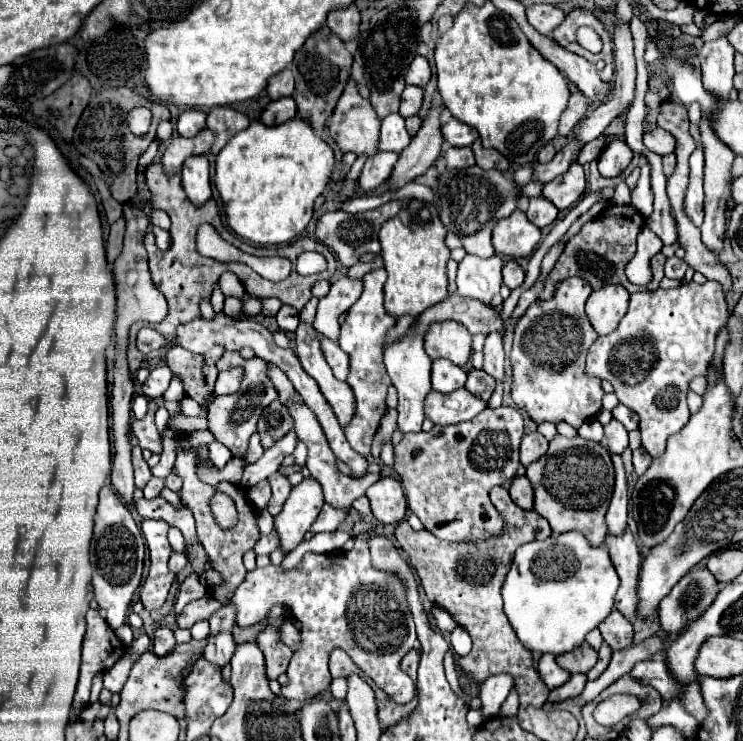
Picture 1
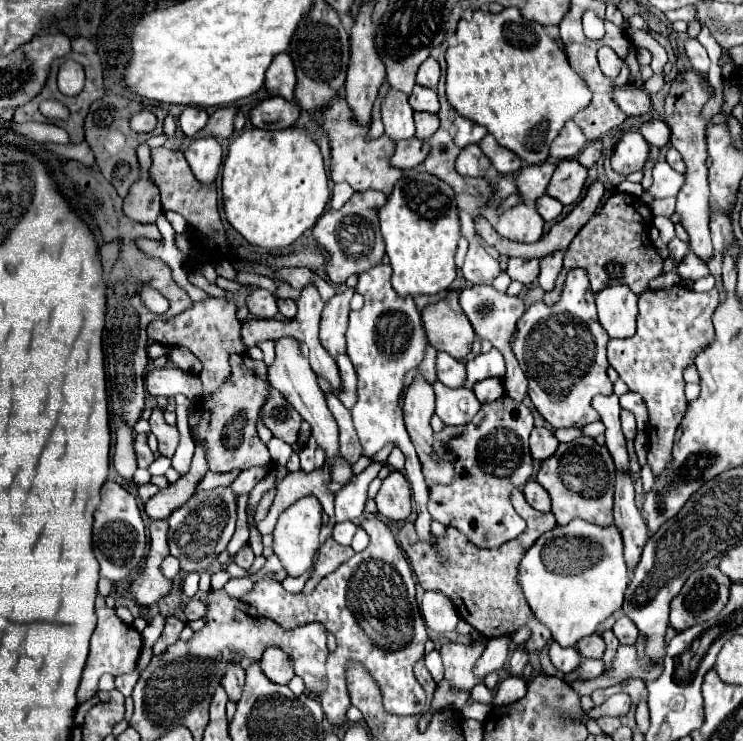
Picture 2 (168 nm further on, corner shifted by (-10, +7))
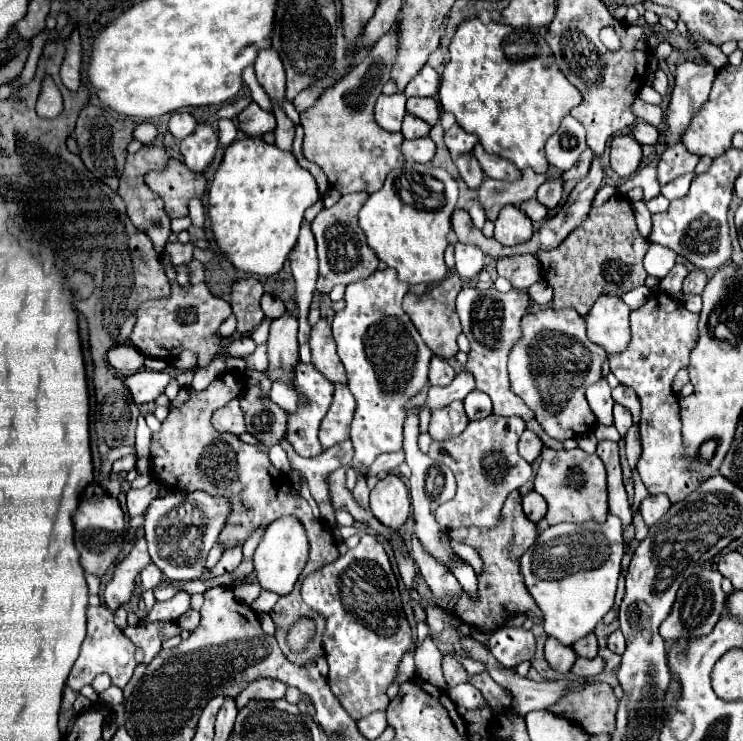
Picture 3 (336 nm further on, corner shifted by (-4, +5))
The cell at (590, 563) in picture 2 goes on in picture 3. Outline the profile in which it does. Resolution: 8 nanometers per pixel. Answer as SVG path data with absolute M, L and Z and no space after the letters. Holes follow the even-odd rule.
M608 515L604 523L558 523L538 535L536 543L522 555L522 575L544 615L544 631L548 637L572 645L594 631L598 621L614 605L622 555L622 521L614 515Z

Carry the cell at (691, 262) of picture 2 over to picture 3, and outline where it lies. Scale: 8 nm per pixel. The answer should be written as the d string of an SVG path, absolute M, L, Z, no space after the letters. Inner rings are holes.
M696 269L696 271L692 271L688 277L686 277L686 281L684 281L684 293L692 293L692 295L700 295L702 291L704 291L704 285L706 285L706 273L704 271L700 271L700 269Z

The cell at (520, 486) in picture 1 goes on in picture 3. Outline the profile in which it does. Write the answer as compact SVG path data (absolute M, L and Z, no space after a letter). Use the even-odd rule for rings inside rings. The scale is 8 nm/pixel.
M530 491L528 495L524 495L522 505L524 505L526 517L530 521L534 521L534 523L538 523L546 515L546 501L544 501L542 495L536 495L534 491Z

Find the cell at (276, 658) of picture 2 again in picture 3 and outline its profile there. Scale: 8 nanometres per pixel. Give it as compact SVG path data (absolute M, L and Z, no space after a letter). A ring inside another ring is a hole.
M258 679L256 683L250 683L236 697L236 707L240 711L250 701L276 701L276 699L284 699L284 695L286 695L286 685L284 683L276 683L274 679Z

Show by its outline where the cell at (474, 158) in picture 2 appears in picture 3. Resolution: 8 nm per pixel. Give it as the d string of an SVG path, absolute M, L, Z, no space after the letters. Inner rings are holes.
M472 153L460 155L460 157L456 159L456 167L458 167L458 171L460 171L460 177L466 181L466 185L468 185L470 189L478 189L480 183L484 181L484 171L482 171L480 163L476 161L476 157L474 157Z

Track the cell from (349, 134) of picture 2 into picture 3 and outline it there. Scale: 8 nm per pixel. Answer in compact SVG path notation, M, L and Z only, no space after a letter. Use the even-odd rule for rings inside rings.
M398 31L386 33L368 51L368 55L352 67L346 77L342 77L332 89L328 89L314 107L300 115L304 127L302 153L308 161L316 163L326 173L330 187L336 189L340 195L360 191L374 193L382 187L388 171L404 165L404 157L400 151L400 145L404 141L402 133L384 131L374 121L374 103L382 93L384 83L390 79L398 47Z

